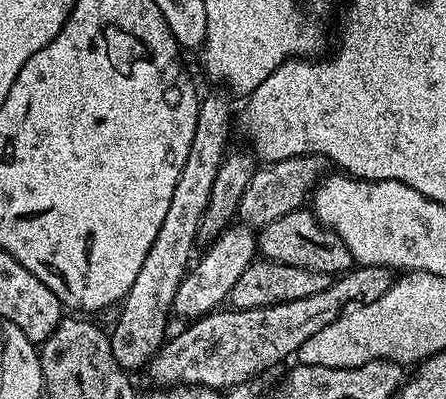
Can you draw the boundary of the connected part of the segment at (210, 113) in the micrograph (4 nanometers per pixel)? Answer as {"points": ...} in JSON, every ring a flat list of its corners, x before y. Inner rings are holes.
{"points":[[203,95,198,105,196,134,192,134,192,150,188,150,188,162,184,162,176,190,172,190,168,214,164,214,164,222,160,222,160,234,156,234,156,242,152,242,152,250,148,250,148,258,144,258,144,266,140,266,136,282,132,282,128,294,122,297,122,313,114,329,108,332,112,354,116,354,116,362,121,368,145,369,167,339,166,318,171,317,176,290,191,267,194,244,199,243,198,227,204,218,204,210,208,210,212,182,216,182,216,170,220,170,222,157,228,151,226,135,229,132,229,102,222,96]]}

